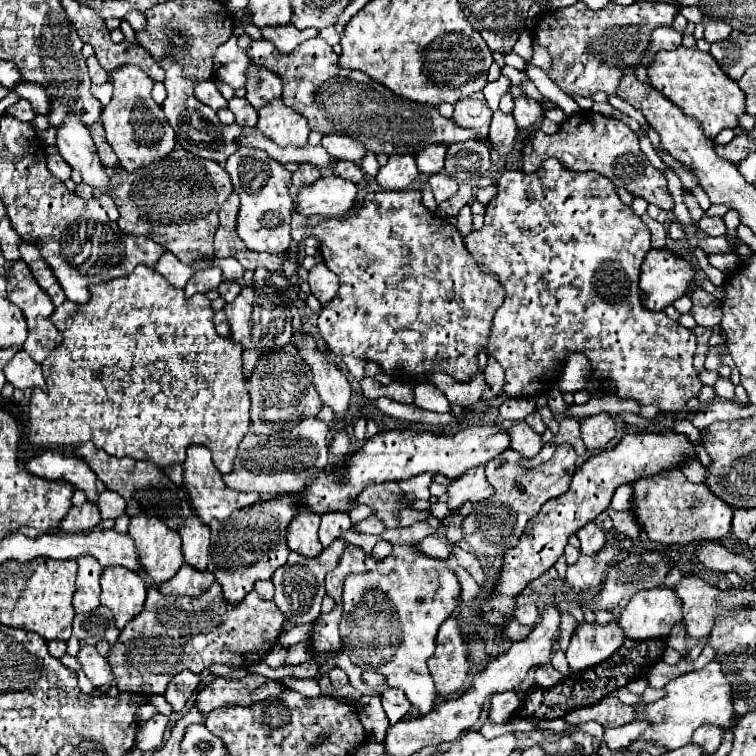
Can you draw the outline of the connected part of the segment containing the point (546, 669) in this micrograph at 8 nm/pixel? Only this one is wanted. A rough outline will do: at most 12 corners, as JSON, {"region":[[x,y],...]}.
{"region":[[551,666],[535,668],[537,684],[543,688],[555,686],[563,676]]}

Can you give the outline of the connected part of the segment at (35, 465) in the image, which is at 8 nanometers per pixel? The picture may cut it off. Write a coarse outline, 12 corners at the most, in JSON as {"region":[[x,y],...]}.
{"region":[[47,450],[29,460],[39,478],[67,480],[97,504],[97,476],[83,460]]}

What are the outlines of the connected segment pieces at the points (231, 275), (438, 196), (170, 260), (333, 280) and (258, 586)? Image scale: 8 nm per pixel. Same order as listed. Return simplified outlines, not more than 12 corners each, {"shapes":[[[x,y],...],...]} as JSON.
{"shapes":[[[215,258],[225,280],[243,276],[243,266],[235,258]],[[445,174],[429,178],[435,200],[443,202],[457,192],[457,182]],[[165,252],[155,270],[175,288],[183,288],[191,274],[191,266],[179,262]],[[323,262],[309,270],[311,294],[321,304],[335,298],[337,276]],[[271,580],[255,582],[255,592],[263,600],[273,600]]]}

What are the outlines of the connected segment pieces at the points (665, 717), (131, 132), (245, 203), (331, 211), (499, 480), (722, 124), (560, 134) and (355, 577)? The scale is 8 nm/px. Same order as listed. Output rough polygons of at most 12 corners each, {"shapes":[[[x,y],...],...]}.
{"shapes":[[[719,662],[665,686],[641,738],[675,750],[699,726],[737,722]],[[139,66],[111,70],[105,138],[133,172],[167,156],[175,132]],[[263,150],[227,162],[237,234],[255,252],[291,248],[291,172]],[[333,174],[297,192],[303,216],[339,218],[357,186]],[[559,444],[533,470],[505,450],[487,464],[495,494],[463,520],[475,552],[515,546],[541,506],[569,490],[577,454]],[[709,52],[655,54],[649,82],[707,138],[737,128],[745,94]],[[581,110],[553,136],[531,130],[521,158],[557,158],[673,210],[667,180],[625,122]],[[393,544],[349,574],[339,622],[361,670],[427,714],[427,658],[459,604],[445,560]]]}

